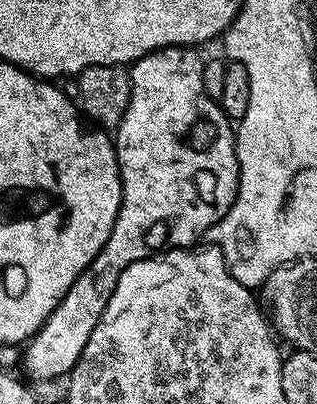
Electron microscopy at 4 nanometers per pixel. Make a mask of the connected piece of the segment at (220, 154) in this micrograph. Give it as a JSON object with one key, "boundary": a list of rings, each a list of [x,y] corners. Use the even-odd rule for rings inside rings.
{"boundary":[[[168,46],[133,63],[135,68],[144,68],[144,80],[138,78],[136,88],[130,88],[128,108],[116,128],[116,169],[122,177],[122,207],[116,216],[116,224],[110,228],[114,233],[114,242],[110,242],[110,254],[101,254],[102,258],[95,256],[98,262],[92,260],[94,274],[86,274],[82,282],[76,282],[78,286],[72,284],[74,294],[66,294],[64,300],[60,300],[60,304],[54,307],[52,316],[48,316],[45,324],[38,327],[25,347],[26,370],[38,382],[50,382],[53,378],[65,379],[80,360],[84,344],[88,344],[88,336],[92,336],[90,322],[94,322],[94,314],[98,314],[98,310],[104,312],[102,306],[90,306],[90,294],[98,294],[98,290],[106,286],[102,278],[110,278],[110,274],[120,276],[118,266],[128,268],[126,262],[132,264],[134,254],[146,255],[146,250],[150,250],[154,242],[187,242],[193,247],[209,229],[204,221],[206,214],[198,214],[198,206],[202,206],[202,210],[206,210],[206,206],[204,201],[194,202],[194,198],[198,198],[199,185],[190,182],[190,174],[206,174],[206,170],[210,170],[210,190],[238,190],[238,154],[234,151],[236,134],[231,120],[227,118],[219,103],[206,99],[206,82],[202,79],[202,62],[198,59],[198,52],[189,46]],[[204,116],[210,120],[210,126],[214,126],[212,148],[208,152],[190,152],[186,150],[186,146],[182,146],[182,140],[174,138],[174,134],[178,134],[180,138],[182,132],[191,124],[191,119],[204,120]]]}

